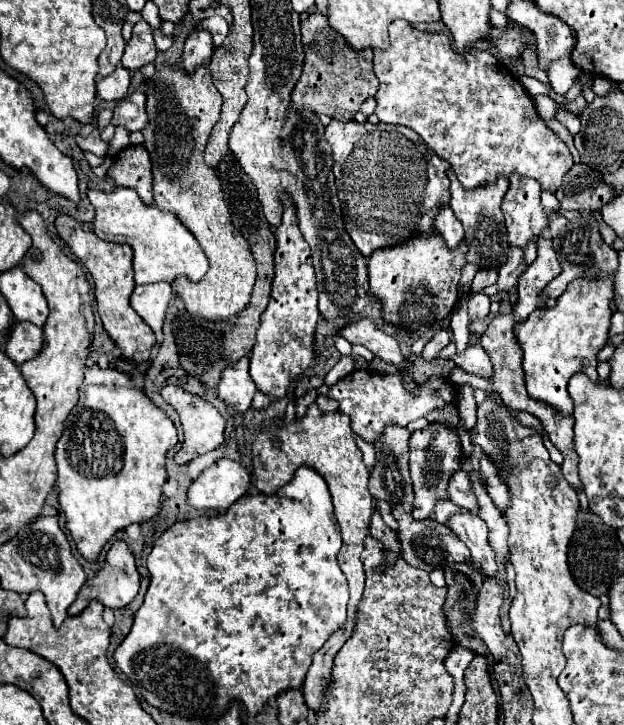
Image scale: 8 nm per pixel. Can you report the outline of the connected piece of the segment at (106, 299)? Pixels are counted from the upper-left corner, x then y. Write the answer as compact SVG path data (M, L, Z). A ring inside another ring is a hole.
M59 215L55 219L55 227L59 237L69 245L71 253L81 259L81 263L87 267L95 281L95 299L97 299L97 311L103 321L105 331L111 335L111 339L123 349L123 355L133 361L145 361L149 359L149 349L155 343L155 335L143 319L131 309L129 297L135 289L133 279L133 249L129 245L119 243L107 243L101 241L93 231L85 231L79 221L75 221L69 215Z

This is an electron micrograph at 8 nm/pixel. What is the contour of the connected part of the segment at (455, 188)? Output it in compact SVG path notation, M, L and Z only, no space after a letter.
M449 169L451 179L451 209L455 217L461 221L465 229L465 245L467 245L467 261L475 263L479 269L493 269L507 263L509 245L507 245L507 231L503 229L503 213L501 201L509 189L509 181L501 181L501 185L487 187L487 189L473 189L463 191L463 185L455 177L453 169Z

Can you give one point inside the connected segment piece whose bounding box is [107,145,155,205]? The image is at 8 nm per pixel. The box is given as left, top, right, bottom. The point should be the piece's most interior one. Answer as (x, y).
(132, 168)

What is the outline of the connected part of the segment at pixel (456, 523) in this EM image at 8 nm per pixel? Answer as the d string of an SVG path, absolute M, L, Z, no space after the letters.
M465 511L465 513L453 513L447 521L447 527L453 533L457 533L461 541L469 547L471 557L483 567L485 575L495 577L497 563L495 563L495 553L487 541L487 523L473 511Z

